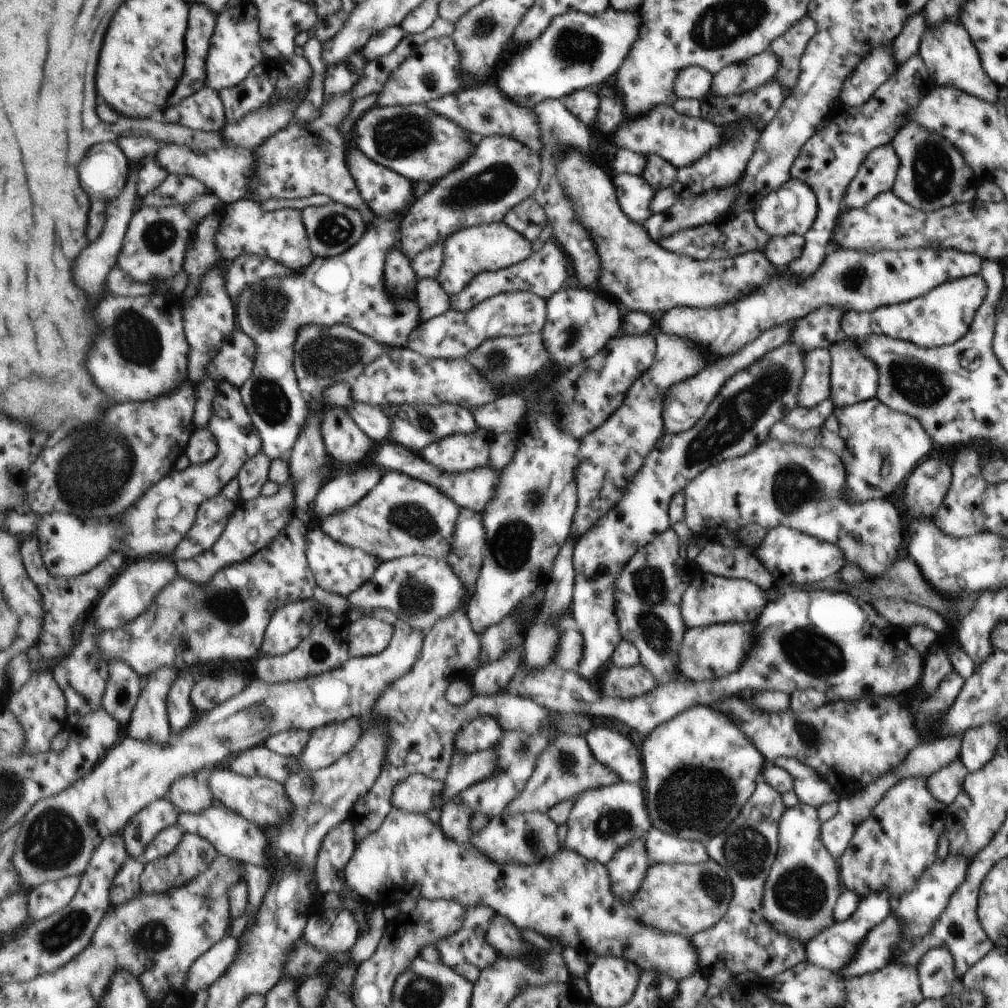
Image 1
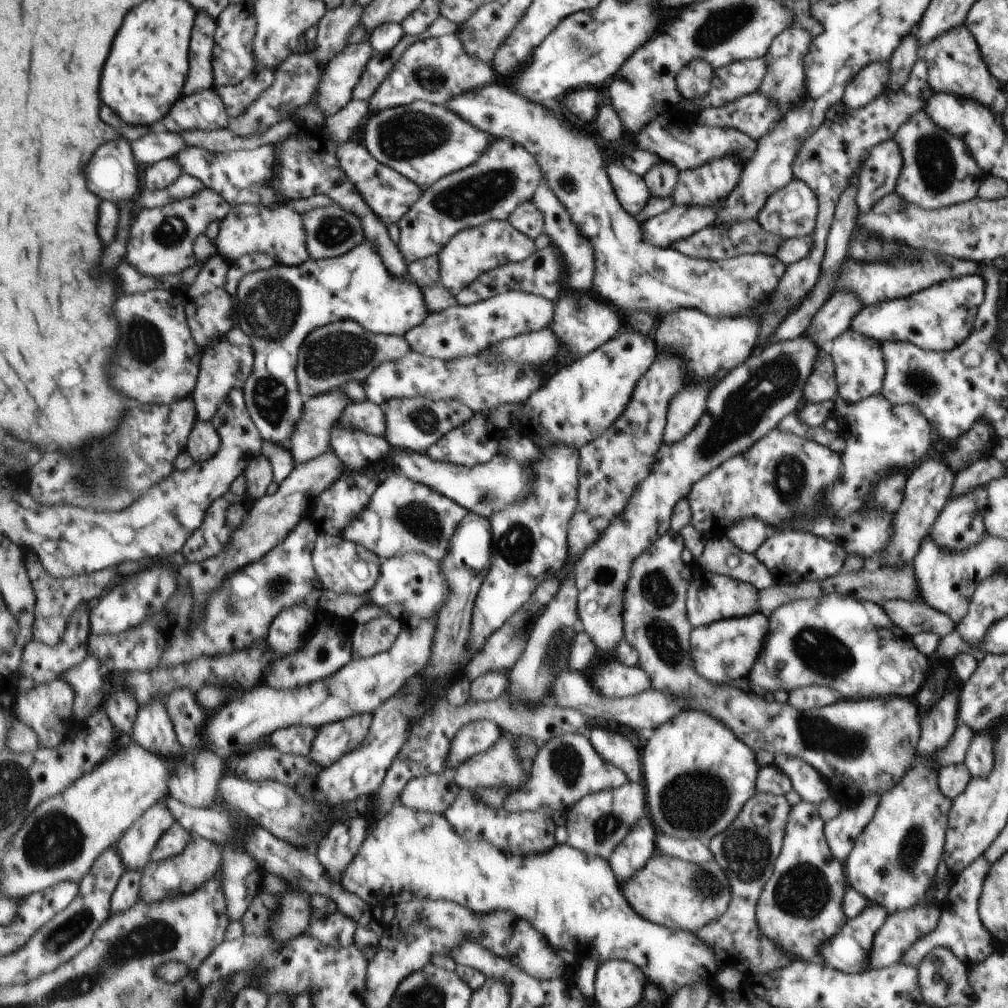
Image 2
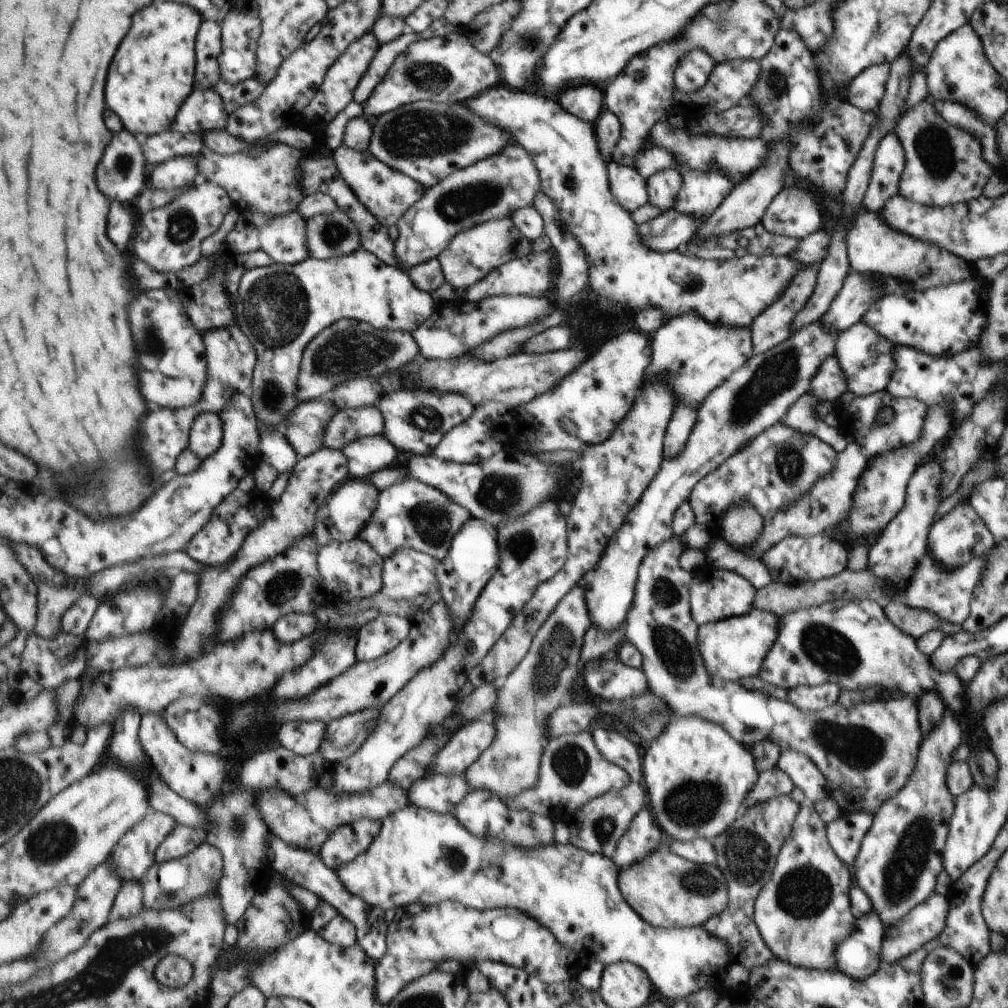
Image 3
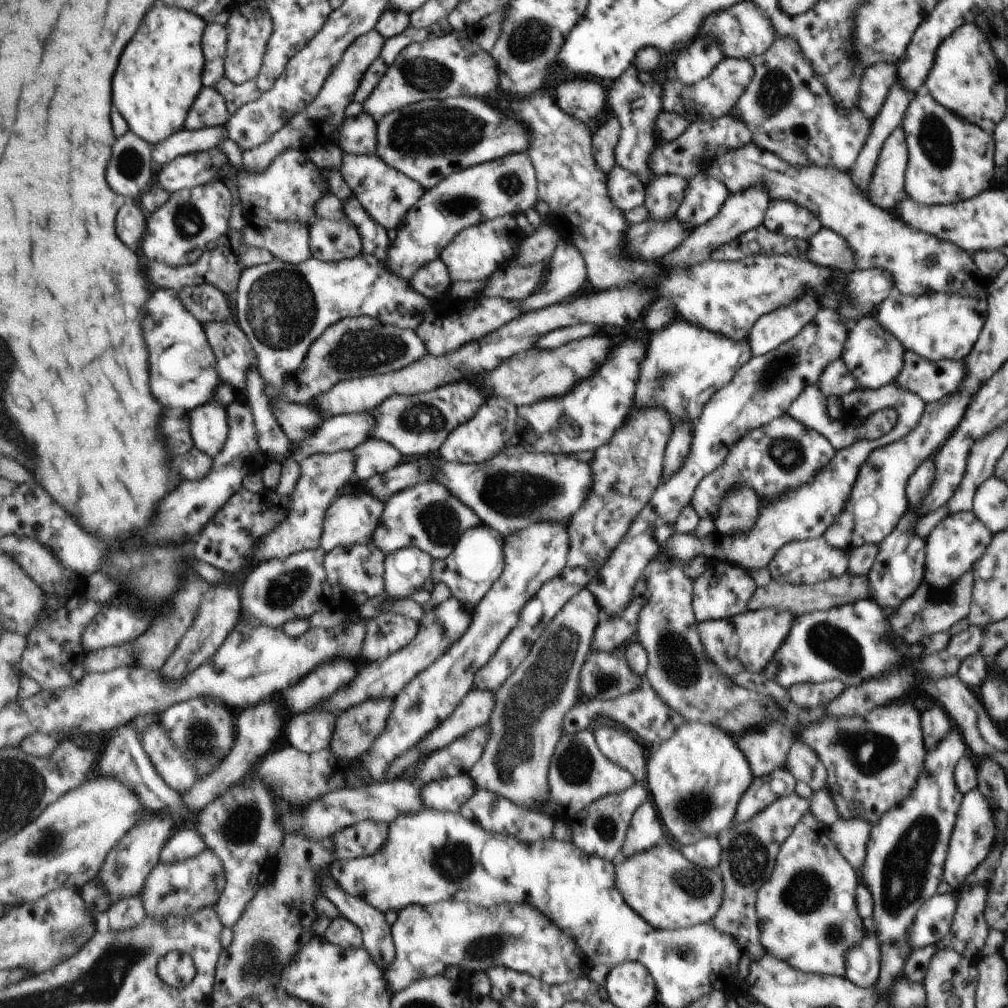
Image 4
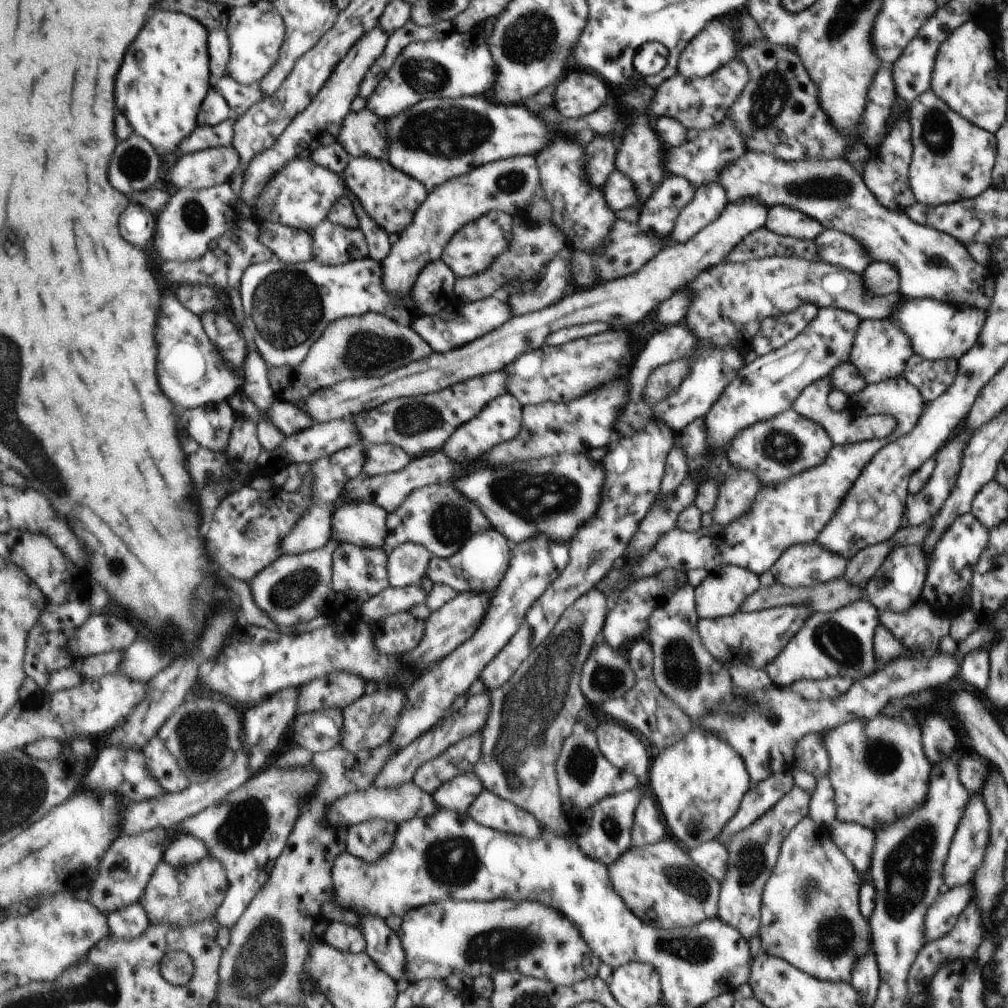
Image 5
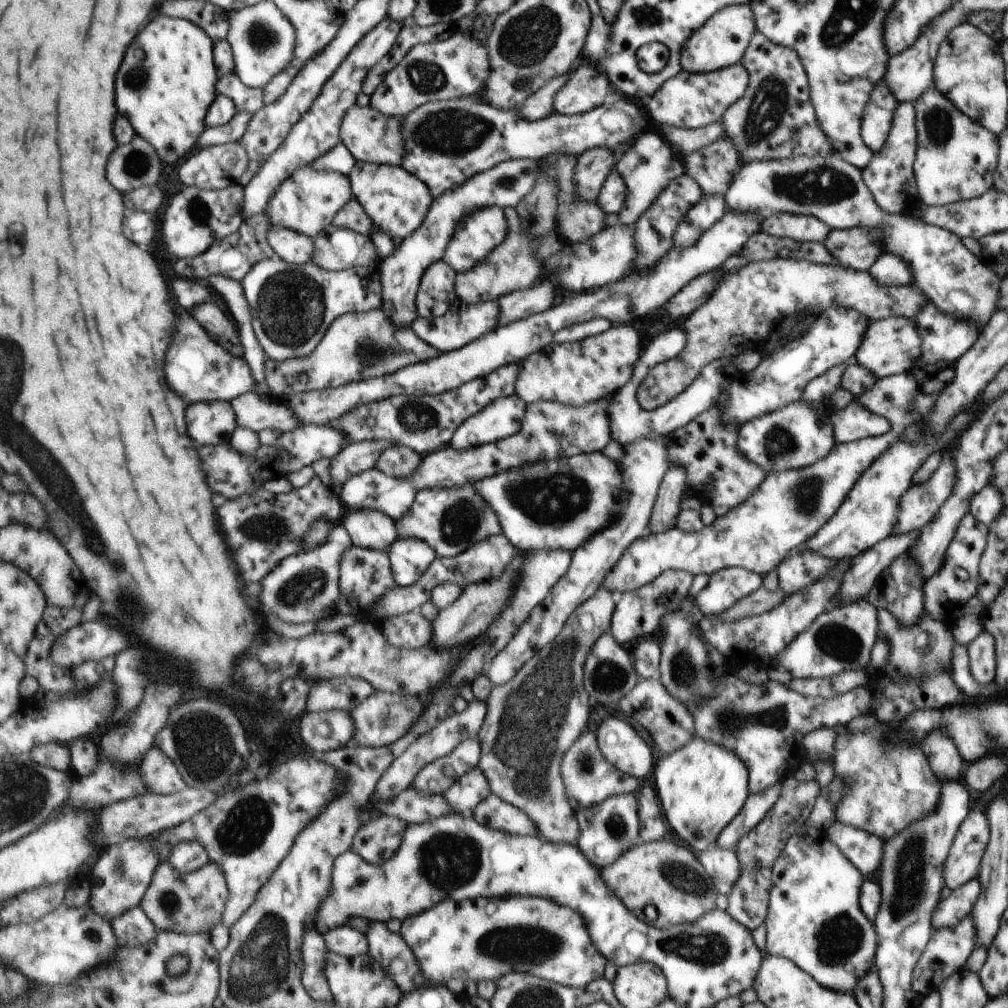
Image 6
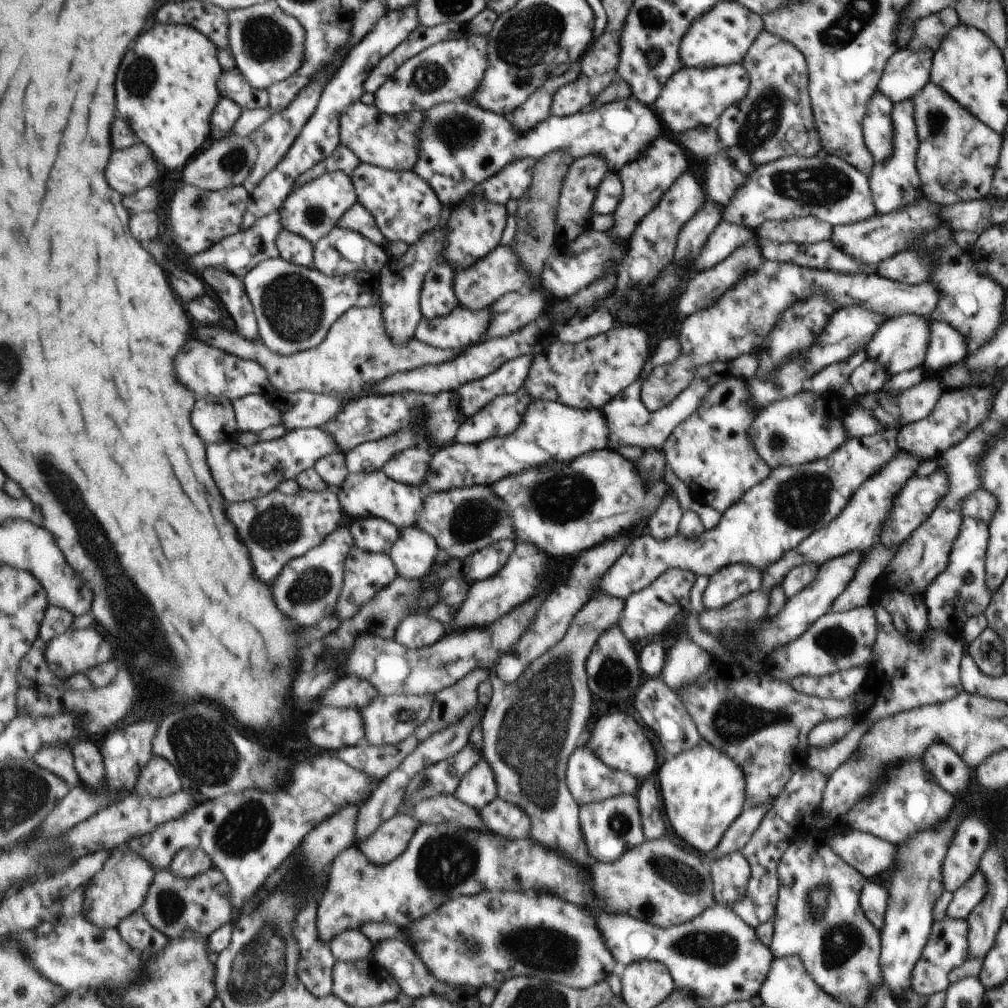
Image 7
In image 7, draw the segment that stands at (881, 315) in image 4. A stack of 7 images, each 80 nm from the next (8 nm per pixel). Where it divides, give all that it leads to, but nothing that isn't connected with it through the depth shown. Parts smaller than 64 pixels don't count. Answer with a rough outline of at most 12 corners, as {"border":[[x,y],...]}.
{"border":[[929,319],[927,371],[943,372],[967,354],[965,336]]}

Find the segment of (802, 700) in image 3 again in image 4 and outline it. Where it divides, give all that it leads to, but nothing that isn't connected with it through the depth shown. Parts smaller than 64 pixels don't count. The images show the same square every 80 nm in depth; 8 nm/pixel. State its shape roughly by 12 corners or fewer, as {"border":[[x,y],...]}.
{"border":[[842,680],[796,683],[787,688],[802,707],[827,704],[845,688]]}

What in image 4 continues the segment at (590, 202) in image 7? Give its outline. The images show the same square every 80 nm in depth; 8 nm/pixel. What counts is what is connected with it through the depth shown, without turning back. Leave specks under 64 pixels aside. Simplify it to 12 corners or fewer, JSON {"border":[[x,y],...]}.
{"border":[[606,114],[593,137],[599,168],[609,174],[616,164],[621,123]]}

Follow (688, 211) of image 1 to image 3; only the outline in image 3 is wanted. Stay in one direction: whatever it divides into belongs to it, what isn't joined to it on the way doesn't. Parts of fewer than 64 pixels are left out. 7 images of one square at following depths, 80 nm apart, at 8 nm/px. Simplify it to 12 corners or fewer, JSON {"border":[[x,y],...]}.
{"border":[[675,209],[637,226],[656,253],[679,250],[705,219]]}

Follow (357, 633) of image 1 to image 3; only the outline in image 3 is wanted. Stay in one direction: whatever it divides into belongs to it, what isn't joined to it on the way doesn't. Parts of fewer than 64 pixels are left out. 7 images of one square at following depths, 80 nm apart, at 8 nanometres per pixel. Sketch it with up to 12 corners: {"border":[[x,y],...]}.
{"border":[[380,613],[360,628],[356,655],[374,661],[396,649],[412,621]]}

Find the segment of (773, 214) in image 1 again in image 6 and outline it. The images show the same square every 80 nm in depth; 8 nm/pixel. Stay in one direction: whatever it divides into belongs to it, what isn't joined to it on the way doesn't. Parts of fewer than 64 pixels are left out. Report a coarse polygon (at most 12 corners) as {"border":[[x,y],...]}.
{"border":[[784,213],[759,230],[778,239],[823,243],[831,229],[817,217]]}

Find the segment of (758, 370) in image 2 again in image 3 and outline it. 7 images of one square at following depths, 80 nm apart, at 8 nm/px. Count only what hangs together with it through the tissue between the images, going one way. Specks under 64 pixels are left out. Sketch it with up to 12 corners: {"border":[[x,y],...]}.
{"border":[[814,320],[705,398],[598,567],[595,627],[618,631],[644,556],[692,488],[781,422],[835,355]]}

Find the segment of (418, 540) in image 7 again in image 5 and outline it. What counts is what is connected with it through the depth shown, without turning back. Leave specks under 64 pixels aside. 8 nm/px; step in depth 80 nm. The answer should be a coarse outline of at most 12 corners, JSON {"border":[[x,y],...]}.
{"border":[[405,543],[388,555],[391,586],[419,585],[432,552]]}

